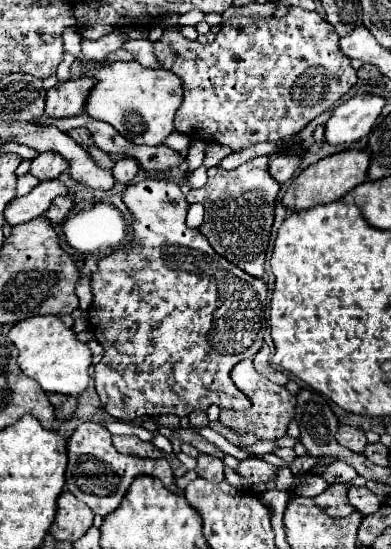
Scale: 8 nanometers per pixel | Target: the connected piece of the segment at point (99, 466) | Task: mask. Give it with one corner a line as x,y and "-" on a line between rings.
80,423
72,437
68,439
68,467
66,467
66,489
74,493
80,501
84,501
96,515
108,515
120,507
124,495
132,481
140,475
150,475
162,481
166,489
170,489
176,481
170,463
162,459
140,459
122,455
112,445
112,435
106,427
98,423

